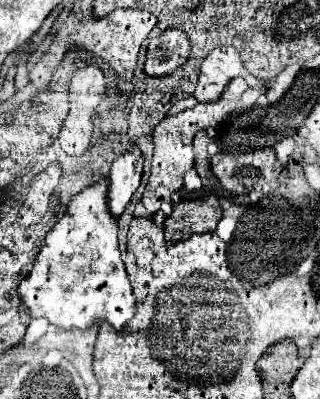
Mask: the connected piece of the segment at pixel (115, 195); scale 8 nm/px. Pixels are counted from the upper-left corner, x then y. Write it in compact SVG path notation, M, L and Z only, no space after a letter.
M129 148L113 162L109 180L83 188L71 198L65 216L49 230L31 274L17 286L19 300L29 318L47 318L61 330L87 330L95 324L109 322L119 334L127 332L137 312L137 300L117 246L115 218L123 214L133 192L139 188L141 172L141 150Z

